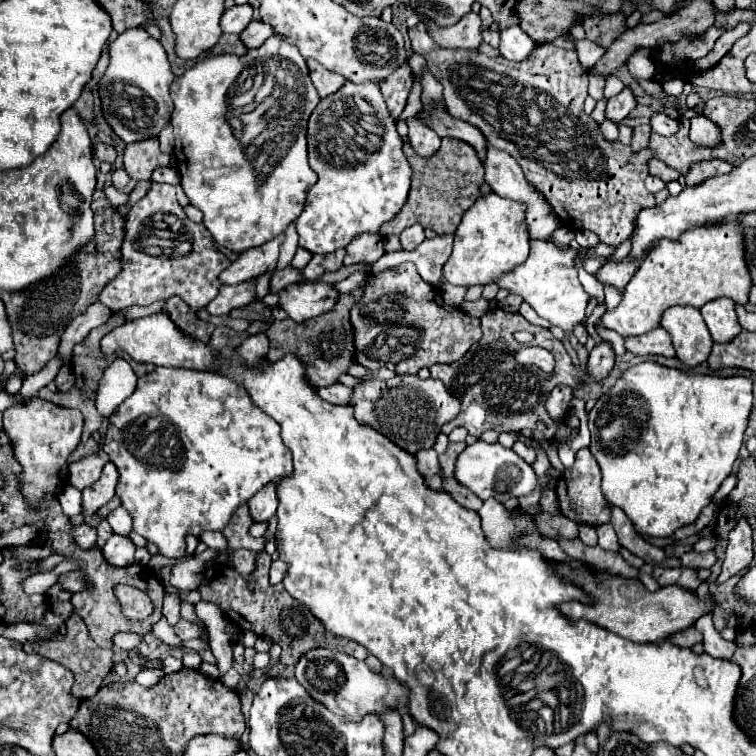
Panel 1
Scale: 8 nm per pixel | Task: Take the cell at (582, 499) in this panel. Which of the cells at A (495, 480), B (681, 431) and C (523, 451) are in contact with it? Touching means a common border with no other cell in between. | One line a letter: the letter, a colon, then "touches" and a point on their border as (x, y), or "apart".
A: touches (557, 499)
B: touches (600, 477)
C: apart

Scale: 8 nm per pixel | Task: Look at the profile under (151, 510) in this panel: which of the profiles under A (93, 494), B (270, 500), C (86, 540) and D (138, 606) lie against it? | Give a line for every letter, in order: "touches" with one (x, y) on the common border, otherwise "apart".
A: touches (117, 473)
B: touches (258, 491)
C: apart
D: apart

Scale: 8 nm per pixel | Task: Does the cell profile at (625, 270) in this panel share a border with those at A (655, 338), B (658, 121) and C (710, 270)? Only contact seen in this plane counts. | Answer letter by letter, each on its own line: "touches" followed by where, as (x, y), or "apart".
A: apart
B: apart
C: touches (633, 274)

